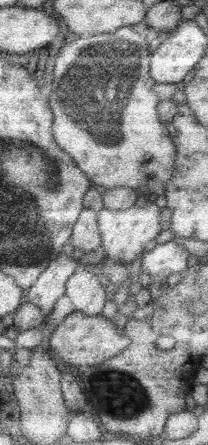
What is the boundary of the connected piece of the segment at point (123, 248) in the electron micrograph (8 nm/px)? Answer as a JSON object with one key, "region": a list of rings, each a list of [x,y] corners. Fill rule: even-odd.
{"region":[[[150,199],[143,207],[132,207],[111,211],[102,208],[96,214],[96,225],[99,232],[101,250],[104,259],[109,259],[117,264],[129,264],[138,255],[143,255],[153,249],[156,243],[153,241],[160,233],[159,225],[160,209]]]}

